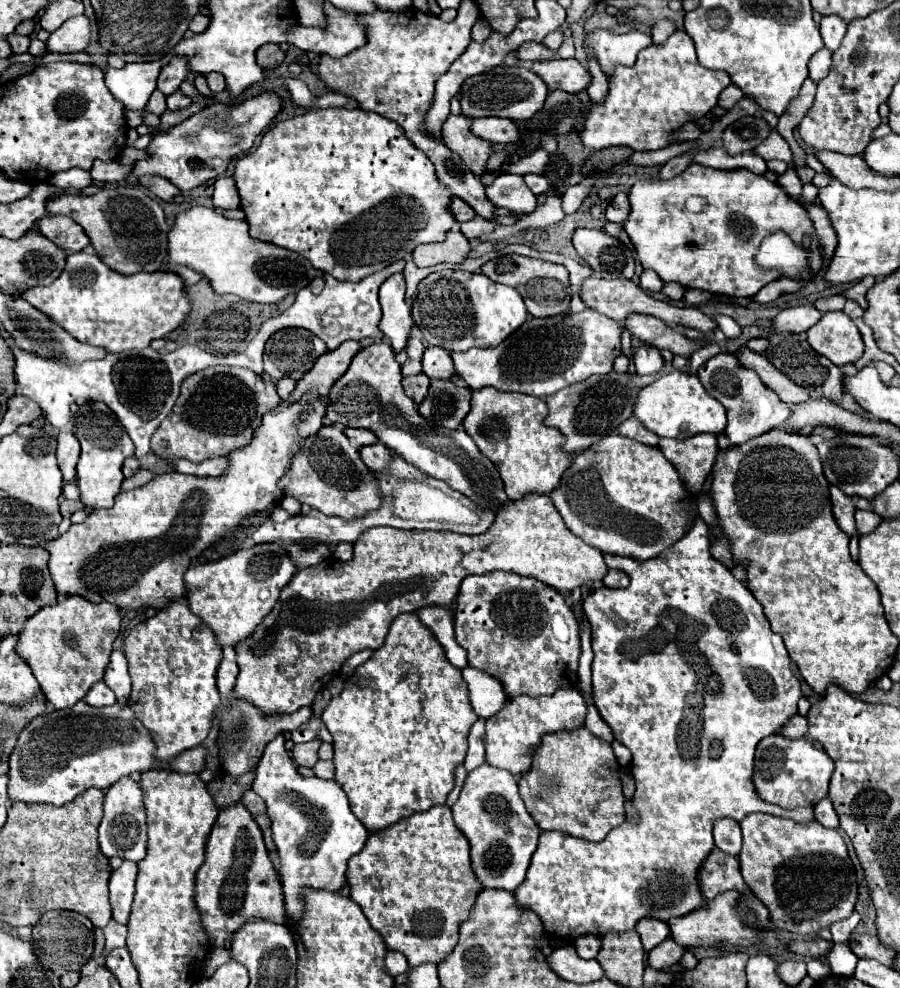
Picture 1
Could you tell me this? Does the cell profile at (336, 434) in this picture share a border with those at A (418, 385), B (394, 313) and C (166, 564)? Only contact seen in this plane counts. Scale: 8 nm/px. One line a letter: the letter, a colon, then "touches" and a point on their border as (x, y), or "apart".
A: apart
B: apart
C: touches (295, 456)

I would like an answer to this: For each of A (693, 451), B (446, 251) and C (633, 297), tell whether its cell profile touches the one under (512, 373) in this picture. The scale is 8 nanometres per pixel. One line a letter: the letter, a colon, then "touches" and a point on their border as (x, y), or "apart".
A: apart
B: apart
C: touches (605, 314)

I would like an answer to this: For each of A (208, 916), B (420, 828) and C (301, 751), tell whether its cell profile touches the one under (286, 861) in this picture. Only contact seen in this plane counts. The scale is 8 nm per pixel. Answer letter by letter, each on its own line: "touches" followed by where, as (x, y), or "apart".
A: touches (284, 901)
B: touches (352, 856)
C: touches (292, 759)

